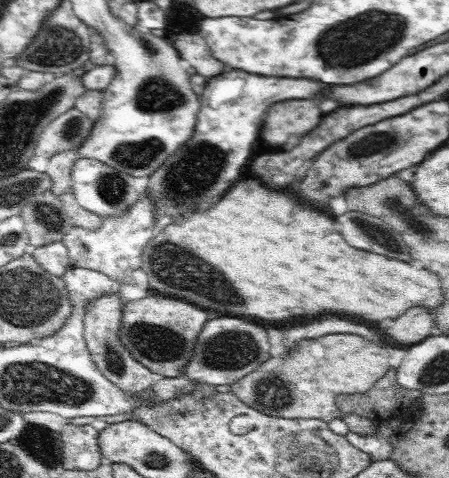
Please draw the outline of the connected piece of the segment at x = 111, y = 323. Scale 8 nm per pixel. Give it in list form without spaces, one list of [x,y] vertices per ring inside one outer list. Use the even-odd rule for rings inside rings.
[[[119,291],[105,292],[103,295],[97,296],[96,299],[90,299],[85,304],[85,310],[82,313],[84,334],[86,334],[87,347],[99,371],[118,389],[122,389],[127,393],[136,393],[152,388],[164,377],[153,373],[141,362],[138,362],[132,356],[132,353],[123,346],[119,333],[123,325],[123,310],[125,308],[126,302],[120,299]]]

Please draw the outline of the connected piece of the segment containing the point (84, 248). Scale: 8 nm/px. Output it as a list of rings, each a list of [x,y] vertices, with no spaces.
[[[142,191],[140,199],[120,217],[104,217],[98,230],[72,227],[63,238],[68,247],[71,267],[96,270],[108,274],[112,280],[120,280],[128,270],[141,269],[143,252],[148,242],[156,236],[160,228],[156,208],[148,191]]]

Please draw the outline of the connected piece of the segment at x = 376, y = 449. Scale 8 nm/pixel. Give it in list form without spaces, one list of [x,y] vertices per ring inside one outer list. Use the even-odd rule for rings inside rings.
[[[387,421],[378,425],[377,432],[372,435],[362,436],[358,433],[348,431],[345,437],[354,445],[359,447],[361,451],[371,454],[374,461],[390,459],[392,452],[391,436],[395,433]]]

